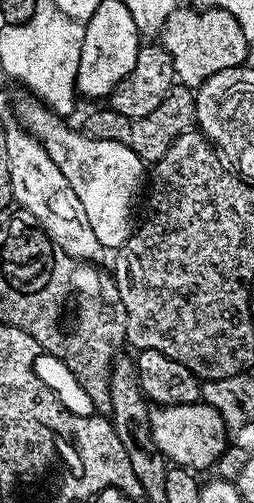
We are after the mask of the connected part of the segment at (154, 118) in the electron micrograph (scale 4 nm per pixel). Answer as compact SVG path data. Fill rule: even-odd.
M183 86L173 87L170 94L158 106L158 110L153 110L151 114L146 114L146 118L126 118L126 114L118 114L112 107L104 106L97 112L92 112L84 120L82 131L86 136L92 136L96 140L106 142L122 142L138 158L145 162L155 162L170 150L174 138L178 138L183 132L193 131L196 124L196 93L193 89Z

